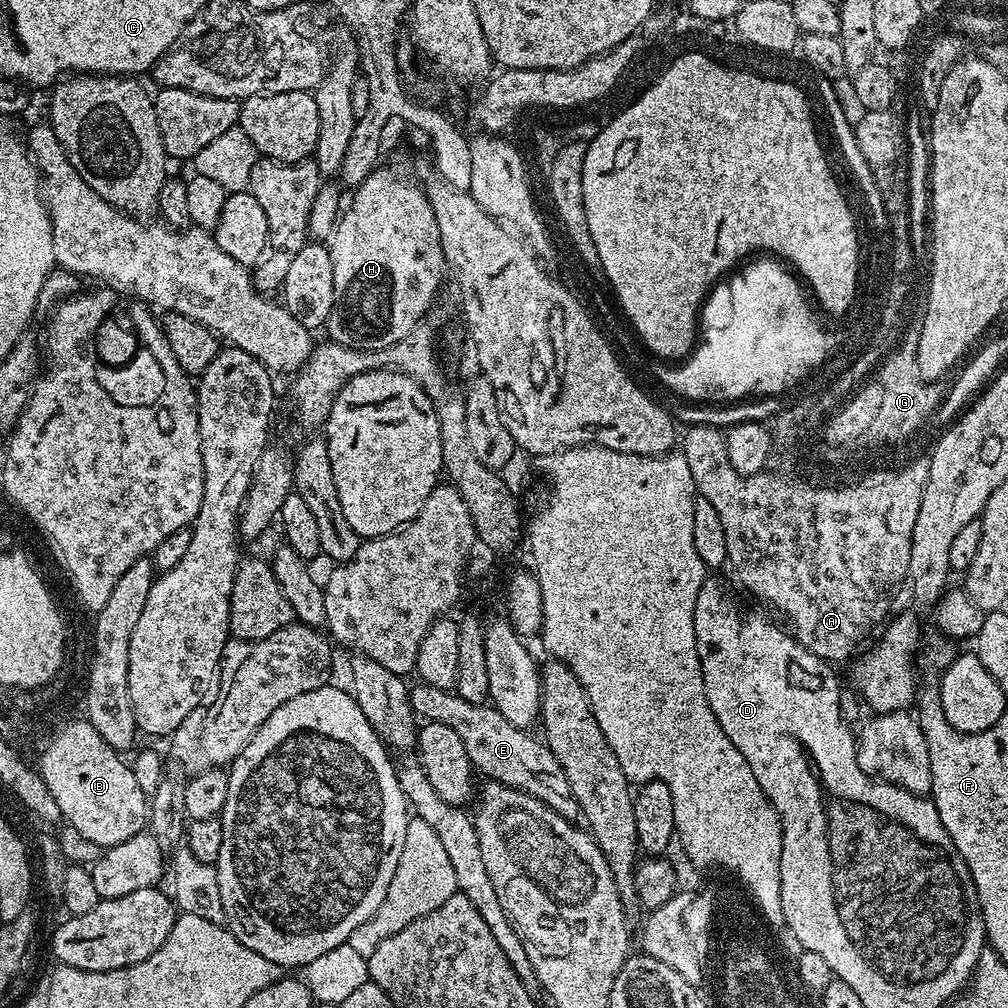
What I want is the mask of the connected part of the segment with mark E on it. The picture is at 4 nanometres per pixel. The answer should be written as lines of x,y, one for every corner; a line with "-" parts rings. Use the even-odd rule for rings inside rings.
416,682
411,685
408,694
408,705
421,721
450,726
462,738
462,746
466,746
466,754
470,758
473,769
480,772
489,781
505,784
511,788
522,790
534,798
538,798
548,808
553,808
567,820
575,821
578,809
572,799
568,784
563,778
564,767
554,758
548,745
536,740
527,731
510,726
502,714
493,708
491,703
471,704
459,696
454,690
439,688
433,684

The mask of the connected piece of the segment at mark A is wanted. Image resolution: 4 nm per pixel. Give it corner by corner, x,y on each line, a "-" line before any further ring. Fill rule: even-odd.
688,426
682,432
682,451
698,495
714,506
722,521
722,530
726,530
730,568
736,571
741,586
750,595
777,608
792,623
792,635
806,650
829,662
855,657
856,647
889,619
892,591
909,575
914,524
918,522
918,510
928,481
927,459
916,460
909,468
900,468
897,472
876,472
869,484
861,482
844,492
800,491
787,488
779,481
754,480
738,474
738,470
730,466
724,437
719,427

